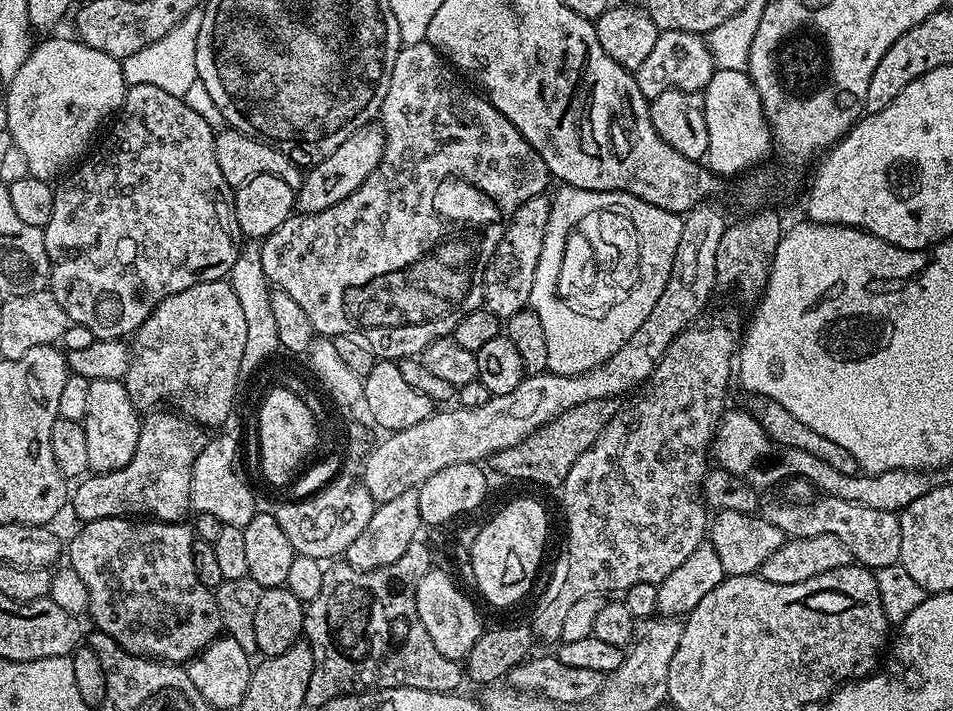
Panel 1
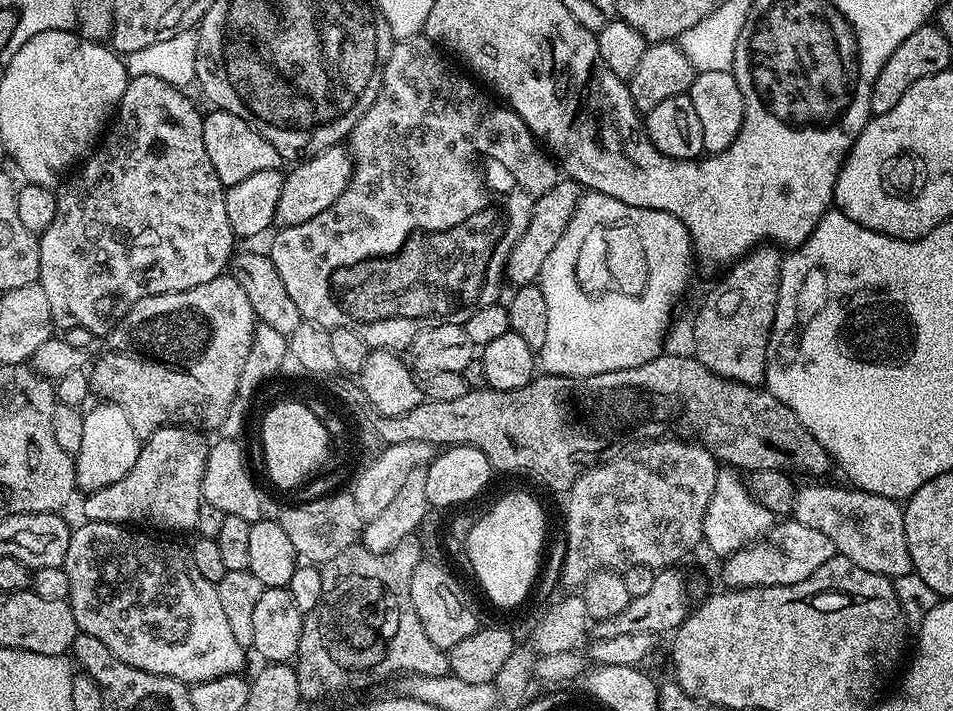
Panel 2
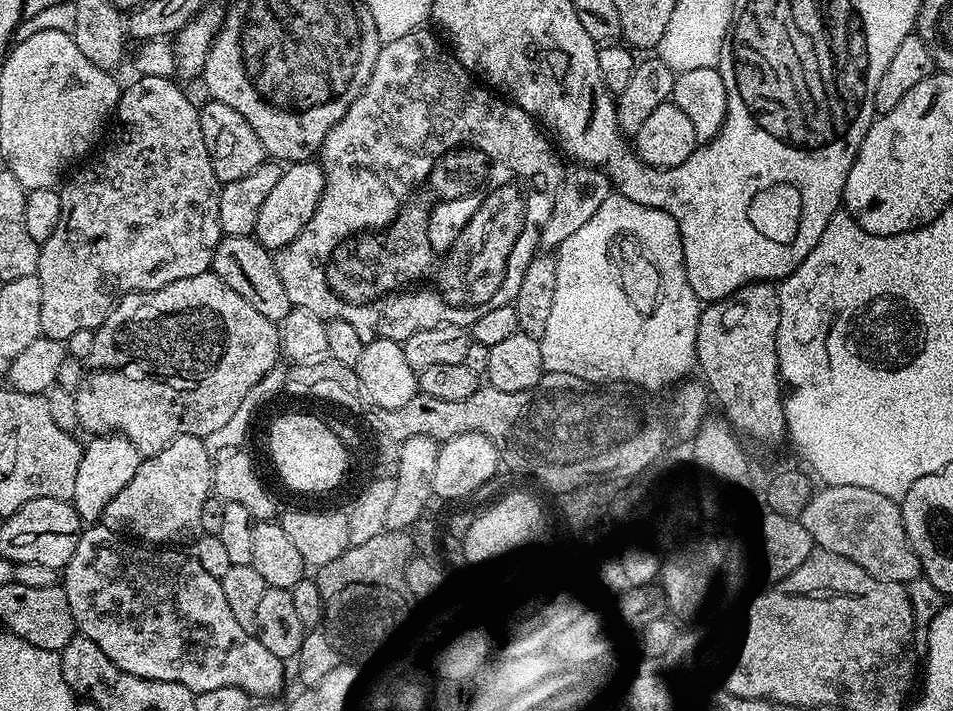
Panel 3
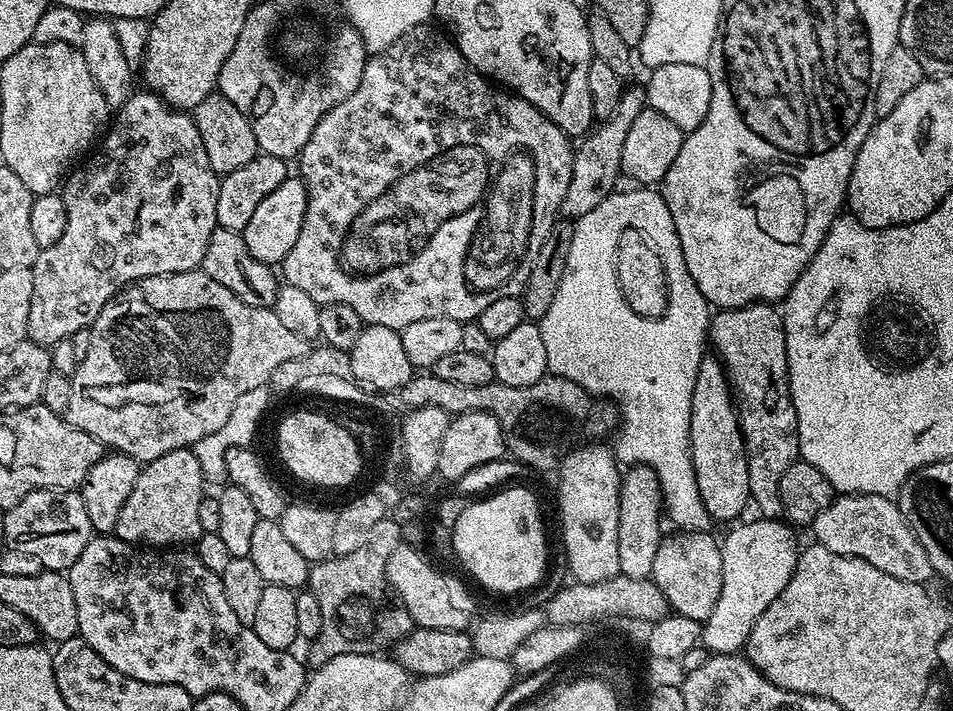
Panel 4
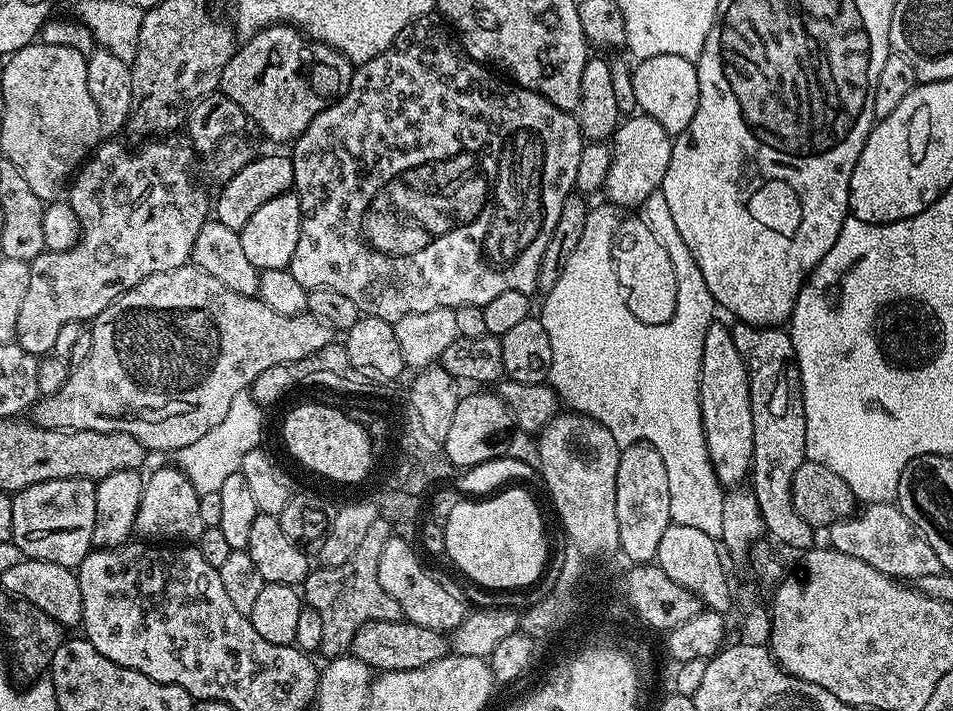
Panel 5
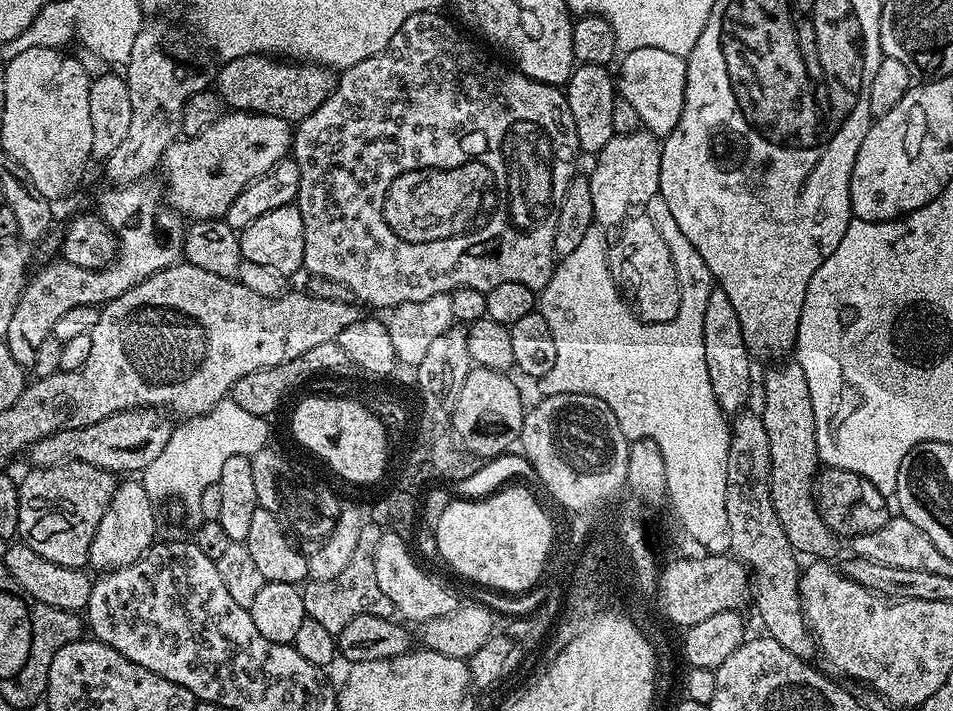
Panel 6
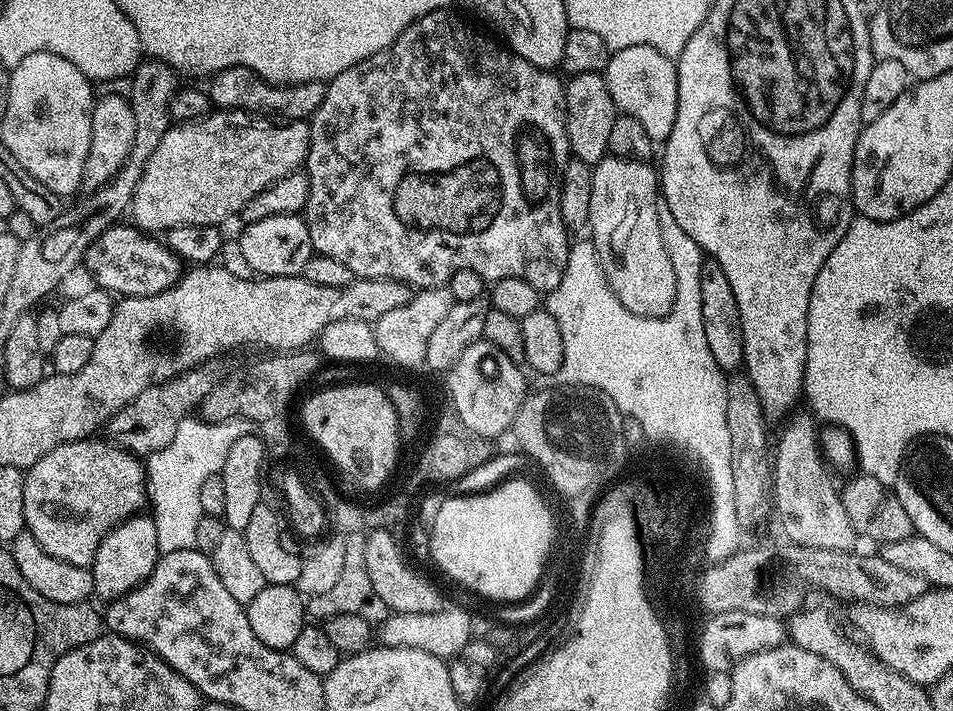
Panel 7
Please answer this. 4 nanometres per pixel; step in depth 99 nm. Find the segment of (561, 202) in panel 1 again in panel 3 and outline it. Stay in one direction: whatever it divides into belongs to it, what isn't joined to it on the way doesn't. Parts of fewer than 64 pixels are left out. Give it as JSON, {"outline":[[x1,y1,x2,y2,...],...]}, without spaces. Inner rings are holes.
{"outline":[[613,194,606,198,606,202,602,202,602,206,598,206,598,211,595,212,579,230,574,230,574,234,570,234,570,238,566,238,566,242,562,242,559,248,555,249,554,255,556,258,554,307,550,310,549,320,546,321,546,330,538,337,545,372,574,374,578,378,593,382,625,380,626,383,635,384,638,388,657,390,656,388,664,388,667,384,669,384,669,386,675,385,691,373,688,372,691,368,693,371,694,365,696,364,696,335,698,334,698,322,700,321,700,313,702,311,702,301,696,297,694,290,690,290,690,278,686,278,686,262,682,254,682,238,680,237,678,226,670,213,665,212,663,208,651,208,650,206,639,204,638,202,632,202,630,198,626,198,625,196],[623,232,629,232,630,235,636,236,632,238,647,245,651,255,656,261,656,269,660,275,660,300,656,303,655,309,647,314,639,312,630,302,630,298,626,298,626,290,622,290,622,286,620,285,619,271,614,270,614,246,612,250,612,239,614,239,615,236,622,235]]}

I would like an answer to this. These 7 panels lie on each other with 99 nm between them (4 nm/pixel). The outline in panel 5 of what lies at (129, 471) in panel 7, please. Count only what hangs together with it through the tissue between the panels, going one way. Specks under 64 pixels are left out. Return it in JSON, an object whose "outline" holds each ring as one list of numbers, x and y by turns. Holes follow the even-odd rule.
{"outline":[[75,476,31,484,12,496,12,505,14,506,14,530,11,541,18,546,18,550,24,552,27,559,58,562,58,566,76,570,79,569,84,557,93,551,92,535,96,525,96,486,93,481]]}

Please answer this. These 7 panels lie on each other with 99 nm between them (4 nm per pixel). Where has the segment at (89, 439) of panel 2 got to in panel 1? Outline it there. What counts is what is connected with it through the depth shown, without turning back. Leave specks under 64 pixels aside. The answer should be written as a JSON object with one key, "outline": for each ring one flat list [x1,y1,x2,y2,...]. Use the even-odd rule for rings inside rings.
{"outline":[[90,380,90,395,82,423,86,430,86,451,93,473,116,472,126,466,130,458,134,458,140,421,136,404,130,398,123,380]]}

